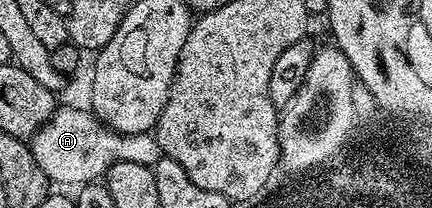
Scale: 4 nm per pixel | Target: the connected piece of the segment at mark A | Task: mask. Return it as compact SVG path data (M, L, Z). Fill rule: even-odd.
M60 106L49 122L32 136L29 146L34 160L52 183L80 187L106 176L110 167L119 161L154 166L161 157L159 143L148 132L118 134L105 126L91 110Z

